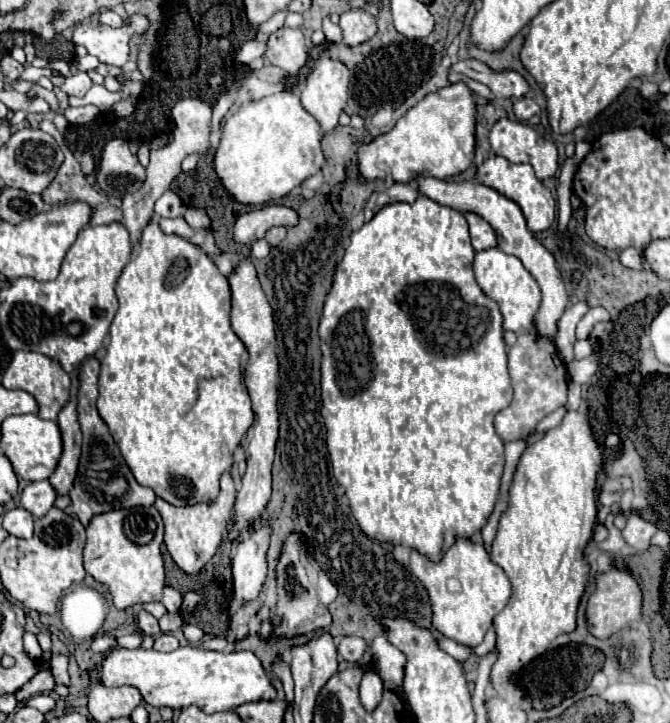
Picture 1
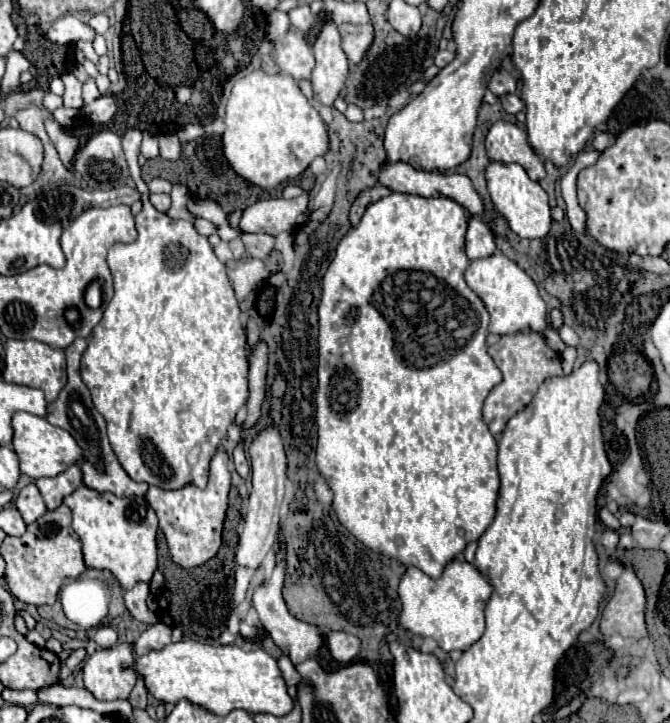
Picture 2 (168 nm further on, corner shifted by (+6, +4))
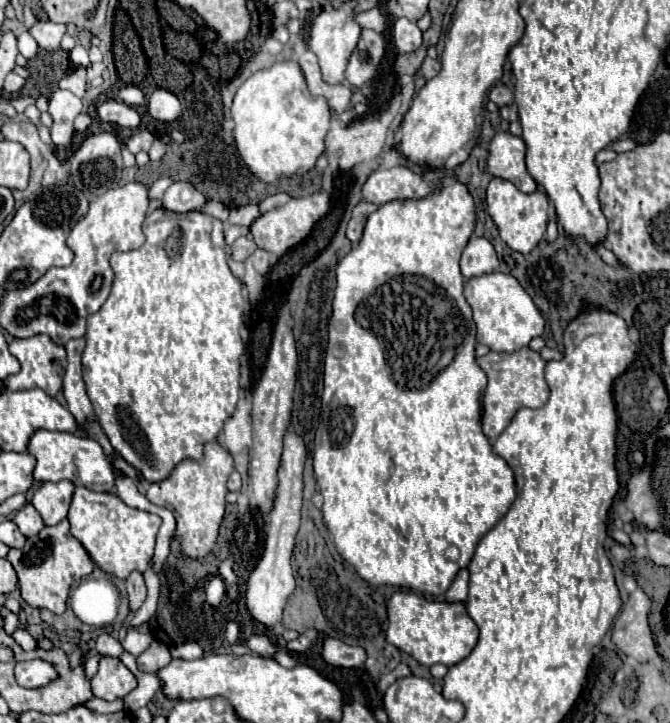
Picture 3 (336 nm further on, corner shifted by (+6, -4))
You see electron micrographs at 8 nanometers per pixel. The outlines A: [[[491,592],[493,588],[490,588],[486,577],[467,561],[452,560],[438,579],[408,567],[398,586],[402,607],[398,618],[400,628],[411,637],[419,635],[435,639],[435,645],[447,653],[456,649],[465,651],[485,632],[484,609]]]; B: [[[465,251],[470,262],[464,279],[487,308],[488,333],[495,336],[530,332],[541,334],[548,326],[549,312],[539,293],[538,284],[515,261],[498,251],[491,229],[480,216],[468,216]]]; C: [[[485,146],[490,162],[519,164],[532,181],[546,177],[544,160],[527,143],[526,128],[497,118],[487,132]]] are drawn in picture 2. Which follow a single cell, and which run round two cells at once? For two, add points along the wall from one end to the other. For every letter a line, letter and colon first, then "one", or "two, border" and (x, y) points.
A: one
B: two, border (497, 250), (489, 256), (483, 256), (470, 261)
C: one

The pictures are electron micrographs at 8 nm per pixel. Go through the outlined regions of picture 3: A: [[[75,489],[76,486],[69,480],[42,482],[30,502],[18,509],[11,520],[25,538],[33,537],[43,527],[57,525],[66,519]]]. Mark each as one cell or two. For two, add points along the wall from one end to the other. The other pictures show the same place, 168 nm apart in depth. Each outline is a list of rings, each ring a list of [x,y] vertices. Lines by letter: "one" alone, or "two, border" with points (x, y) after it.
A: two, border (30, 501), (40, 514), (45, 525)

